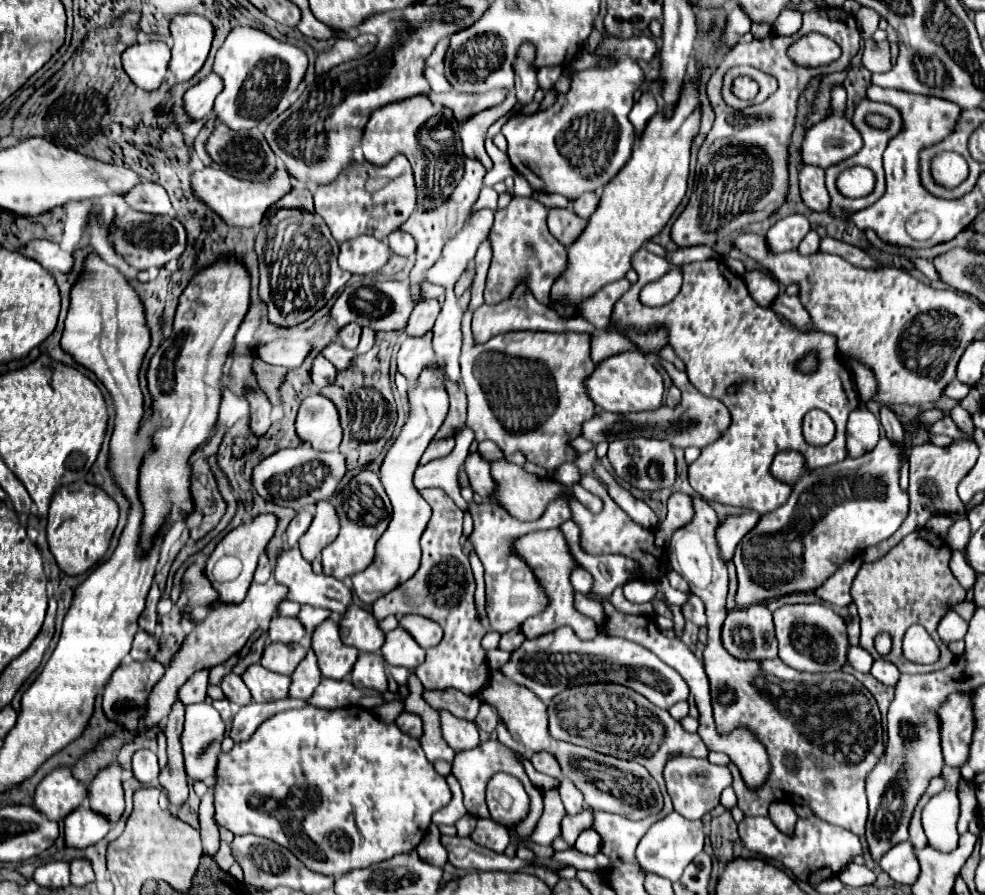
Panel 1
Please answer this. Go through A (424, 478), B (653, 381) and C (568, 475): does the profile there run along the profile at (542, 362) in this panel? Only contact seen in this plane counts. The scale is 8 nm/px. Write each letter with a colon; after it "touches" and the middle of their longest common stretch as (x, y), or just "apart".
A: touches (471, 430)
B: touches (584, 386)
C: touches (559, 466)

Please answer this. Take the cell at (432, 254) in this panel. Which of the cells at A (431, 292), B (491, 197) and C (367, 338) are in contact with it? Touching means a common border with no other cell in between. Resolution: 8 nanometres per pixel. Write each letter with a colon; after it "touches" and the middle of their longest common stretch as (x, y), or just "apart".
A: touches (418, 288)
B: touches (476, 200)
C: apart

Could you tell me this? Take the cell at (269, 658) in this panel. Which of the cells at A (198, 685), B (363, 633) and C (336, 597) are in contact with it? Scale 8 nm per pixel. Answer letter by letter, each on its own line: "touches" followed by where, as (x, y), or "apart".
A: apart
B: apart
C: apart

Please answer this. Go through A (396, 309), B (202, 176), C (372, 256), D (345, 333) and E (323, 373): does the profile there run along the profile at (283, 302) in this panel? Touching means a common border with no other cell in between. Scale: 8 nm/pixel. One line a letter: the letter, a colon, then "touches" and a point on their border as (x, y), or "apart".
A: touches (345, 285)
B: touches (274, 204)
C: touches (342, 268)
D: apart
E: apart

